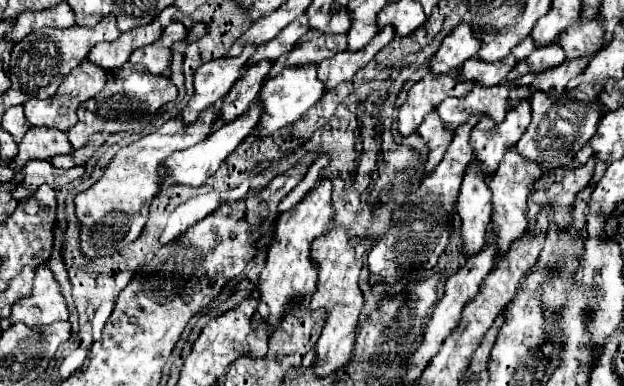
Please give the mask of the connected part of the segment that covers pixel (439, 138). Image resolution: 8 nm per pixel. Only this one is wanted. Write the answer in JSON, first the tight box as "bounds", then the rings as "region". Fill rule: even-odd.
{"bounds":[418,109,454,173],"region":[[[436,109],[426,115],[426,119],[424,119],[422,125],[418,127],[418,131],[420,131],[420,135],[422,135],[422,137],[428,141],[428,145],[430,145],[430,149],[428,149],[428,159],[426,159],[426,169],[424,169],[424,171],[428,173],[428,171],[432,171],[432,169],[442,161],[444,151],[448,149],[454,133],[452,133],[450,129],[446,129],[446,125],[444,125],[444,121],[440,119],[440,115],[438,115]]]}

